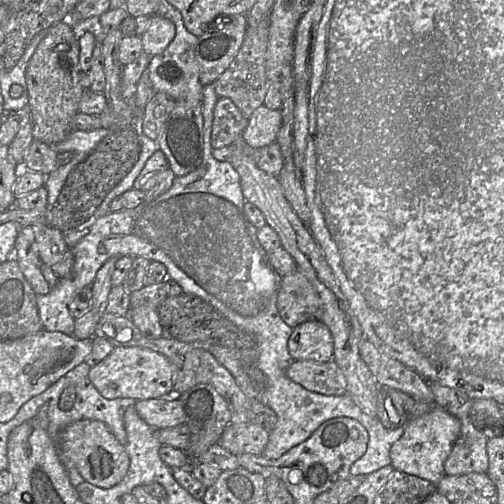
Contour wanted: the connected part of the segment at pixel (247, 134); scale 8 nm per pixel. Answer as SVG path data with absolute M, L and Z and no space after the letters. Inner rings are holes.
M262 105L252 113L242 137L251 148L261 149L276 142L281 125L281 111Z

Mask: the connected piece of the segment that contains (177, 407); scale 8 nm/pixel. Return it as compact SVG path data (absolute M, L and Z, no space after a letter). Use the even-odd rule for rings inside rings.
M167 394L161 398L137 400L134 407L140 418L152 428L171 428L185 422L185 412L178 397Z

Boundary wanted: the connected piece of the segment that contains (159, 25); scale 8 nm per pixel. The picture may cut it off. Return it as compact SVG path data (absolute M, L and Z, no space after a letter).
M159 15L151 16L147 30L140 36L144 53L149 57L160 55L173 41L176 28L172 21Z

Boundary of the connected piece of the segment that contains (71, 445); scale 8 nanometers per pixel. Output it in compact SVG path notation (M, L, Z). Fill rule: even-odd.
M79 420L68 425L58 441L59 453L67 452L85 482L108 489L120 483L126 476L130 459L125 447L101 421Z

